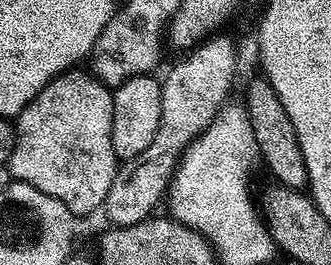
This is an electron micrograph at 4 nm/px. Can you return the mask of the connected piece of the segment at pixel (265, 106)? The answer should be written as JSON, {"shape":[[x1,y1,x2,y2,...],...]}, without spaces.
{"shape":[[257,74,246,84,246,117,252,126,252,138,259,161,266,163,266,168,275,176,277,183,284,188,305,189,308,184,308,166,304,162,304,150,300,150,300,138,296,138,296,126,280,102,280,94,272,90,272,82,265,75]]}

